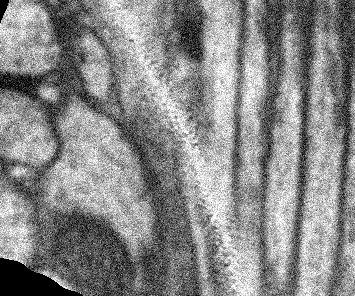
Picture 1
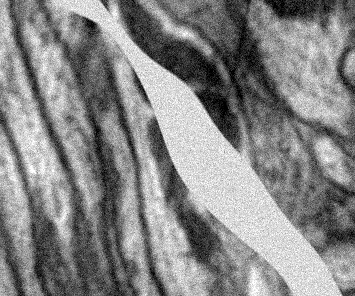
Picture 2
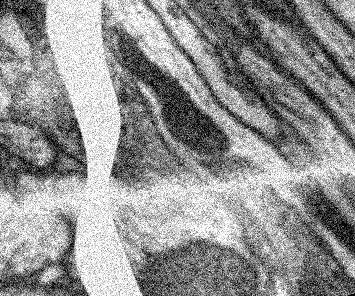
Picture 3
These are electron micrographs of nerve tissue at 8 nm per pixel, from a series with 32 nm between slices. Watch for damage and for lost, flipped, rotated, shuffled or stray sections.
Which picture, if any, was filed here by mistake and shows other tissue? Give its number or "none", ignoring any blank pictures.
none

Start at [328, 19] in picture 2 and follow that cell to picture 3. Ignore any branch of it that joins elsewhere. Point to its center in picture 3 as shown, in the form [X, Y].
[183, 254]

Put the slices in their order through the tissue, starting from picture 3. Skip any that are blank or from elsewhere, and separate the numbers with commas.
3, 2, 1

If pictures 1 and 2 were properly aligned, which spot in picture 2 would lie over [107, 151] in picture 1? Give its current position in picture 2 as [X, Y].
[294, 82]

